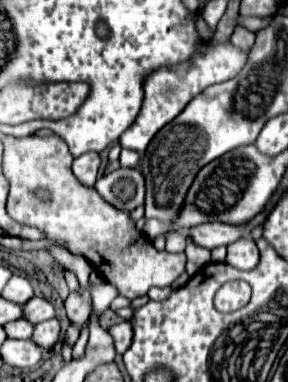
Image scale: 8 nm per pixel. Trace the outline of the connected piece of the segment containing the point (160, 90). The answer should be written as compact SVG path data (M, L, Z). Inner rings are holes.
M220 44L220 46L202 46L202 52L196 54L194 58L172 66L172 68L162 68L156 70L154 74L150 74L144 80L144 92L146 92L146 100L142 104L142 110L138 114L138 118L134 120L134 124L120 136L120 144L122 148L132 148L138 152L144 152L146 146L150 144L150 140L154 138L154 134L168 124L170 120L174 120L184 106L196 96L200 94L204 88L222 82L222 80L230 80L238 74L238 70L246 64L248 54L242 50L236 50L232 44ZM168 104L168 108L166 108Z

